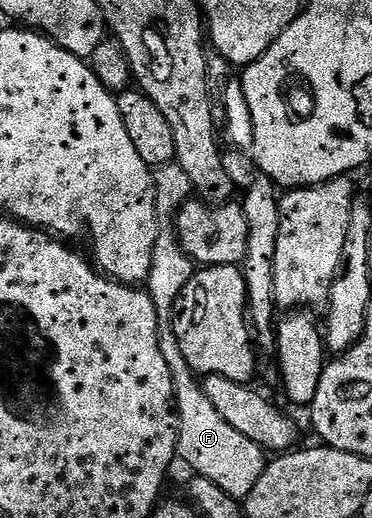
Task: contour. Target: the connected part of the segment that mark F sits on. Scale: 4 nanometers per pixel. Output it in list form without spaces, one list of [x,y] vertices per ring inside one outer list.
[[[163,228],[159,231],[159,239],[153,250],[153,264],[145,283],[145,289],[150,294],[157,308],[159,317],[159,343],[161,356],[165,356],[165,364],[169,364],[169,372],[175,385],[175,409],[179,415],[179,448],[178,457],[198,477],[213,480],[221,492],[225,492],[236,500],[246,500],[253,484],[261,480],[263,470],[269,458],[263,447],[259,446],[249,436],[241,436],[237,428],[231,427],[221,412],[213,408],[209,396],[205,396],[200,379],[194,370],[187,366],[185,356],[181,356],[181,344],[177,344],[177,332],[173,332],[171,317],[175,314],[177,296],[189,284],[197,269],[196,263],[183,249],[174,229]]]

